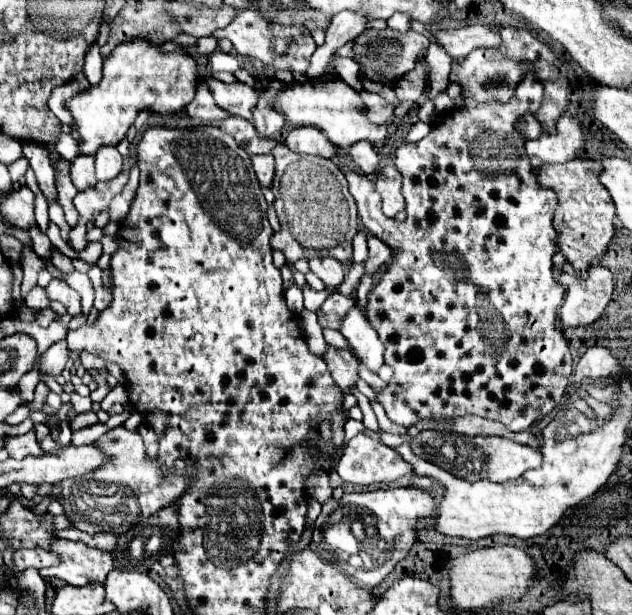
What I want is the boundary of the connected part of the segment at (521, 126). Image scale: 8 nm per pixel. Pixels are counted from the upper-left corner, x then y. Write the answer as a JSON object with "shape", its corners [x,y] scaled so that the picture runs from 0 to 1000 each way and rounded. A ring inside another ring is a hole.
{"shape":[[[831,185],[831,189],[818,192],[818,198],[812,205],[831,228],[853,224],[853,218],[859,218],[859,208],[850,202],[850,192],[843,185]]]}

